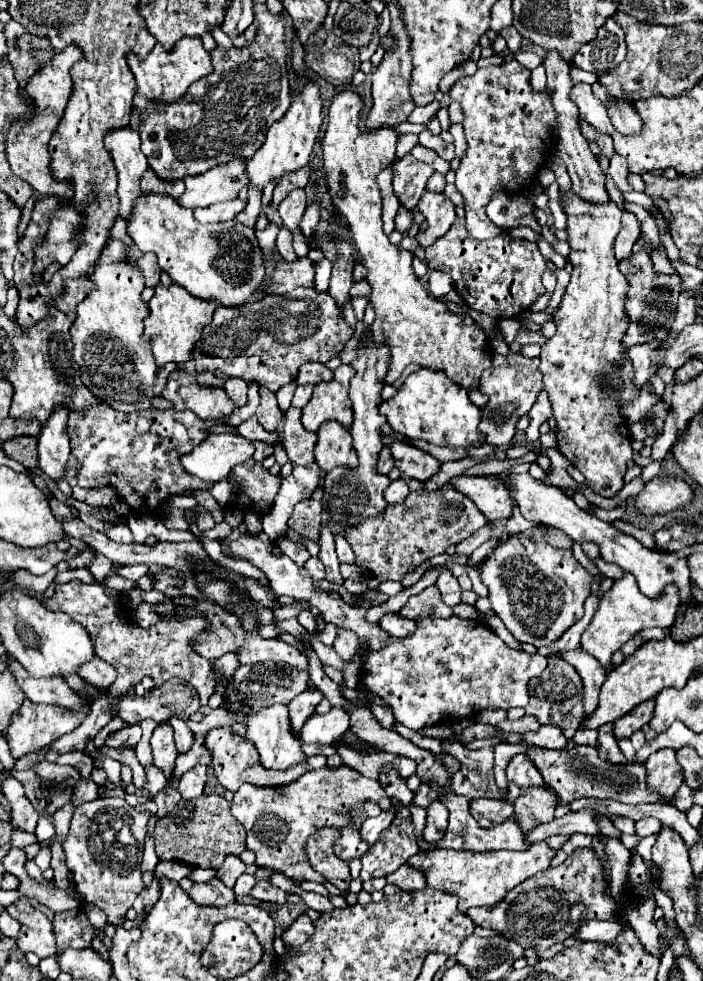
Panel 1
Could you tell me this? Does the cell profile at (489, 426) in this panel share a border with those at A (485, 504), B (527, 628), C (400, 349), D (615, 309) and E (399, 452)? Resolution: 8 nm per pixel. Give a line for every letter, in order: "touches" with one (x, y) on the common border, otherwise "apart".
A: apart
B: apart
C: touches (485, 370)
D: touches (540, 372)
E: apart

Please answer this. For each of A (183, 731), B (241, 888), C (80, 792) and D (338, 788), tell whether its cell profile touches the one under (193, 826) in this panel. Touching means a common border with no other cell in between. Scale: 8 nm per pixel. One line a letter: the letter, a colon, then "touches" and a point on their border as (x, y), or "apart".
A: apart
B: apart
C: apart
D: touches (240, 824)

